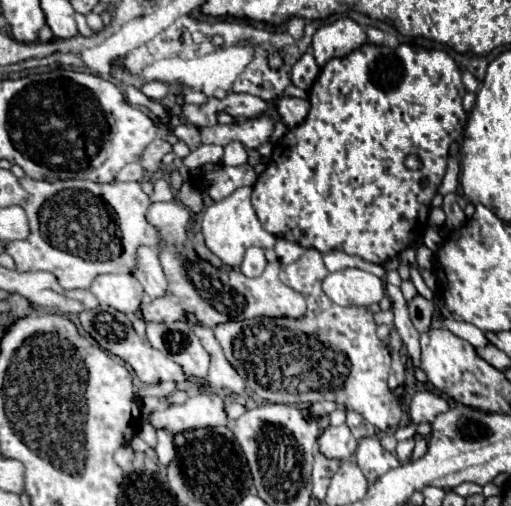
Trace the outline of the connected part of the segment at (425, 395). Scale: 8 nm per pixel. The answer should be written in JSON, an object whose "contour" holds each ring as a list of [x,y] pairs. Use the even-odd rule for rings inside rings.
{"contour":[[[420,390],[414,394],[412,402],[410,402],[410,420],[414,424],[422,424],[422,422],[432,422],[436,418],[436,414],[446,412],[448,404],[444,398],[440,398],[434,392],[428,390]]]}

